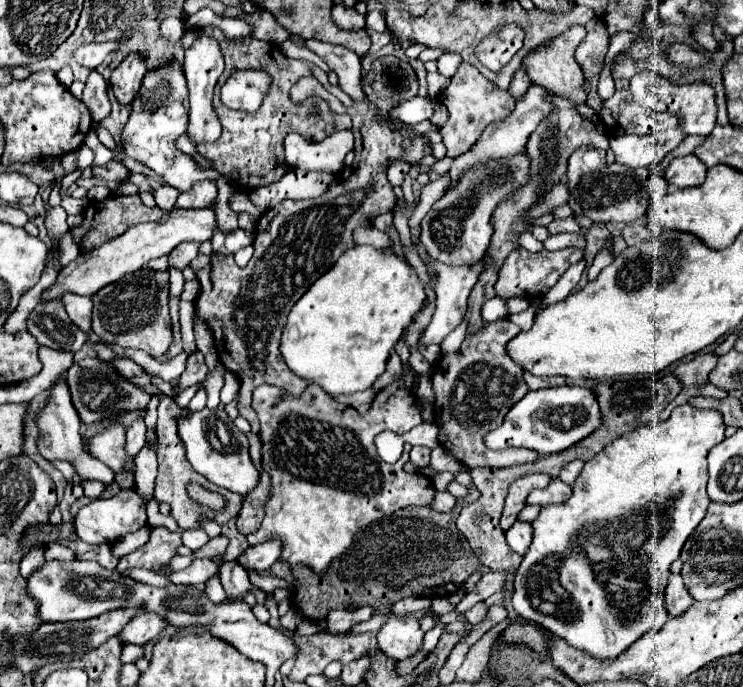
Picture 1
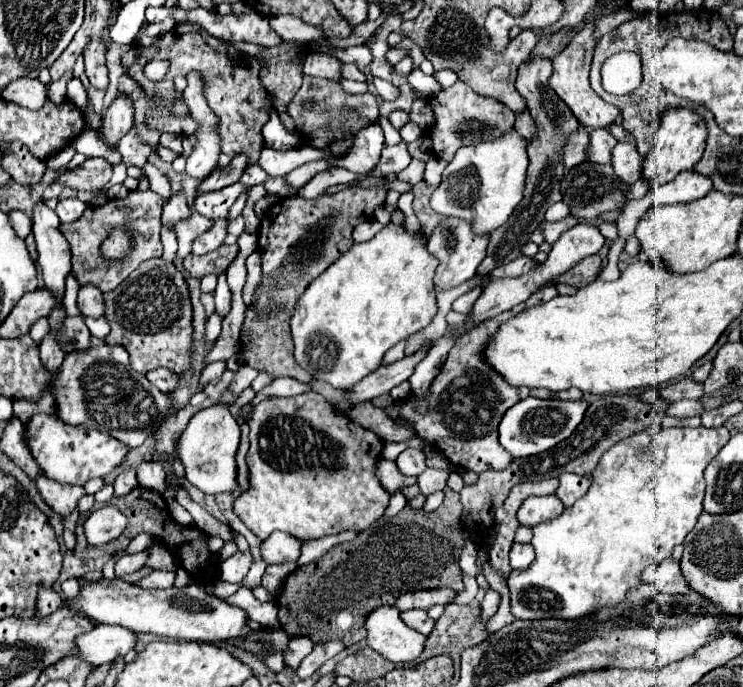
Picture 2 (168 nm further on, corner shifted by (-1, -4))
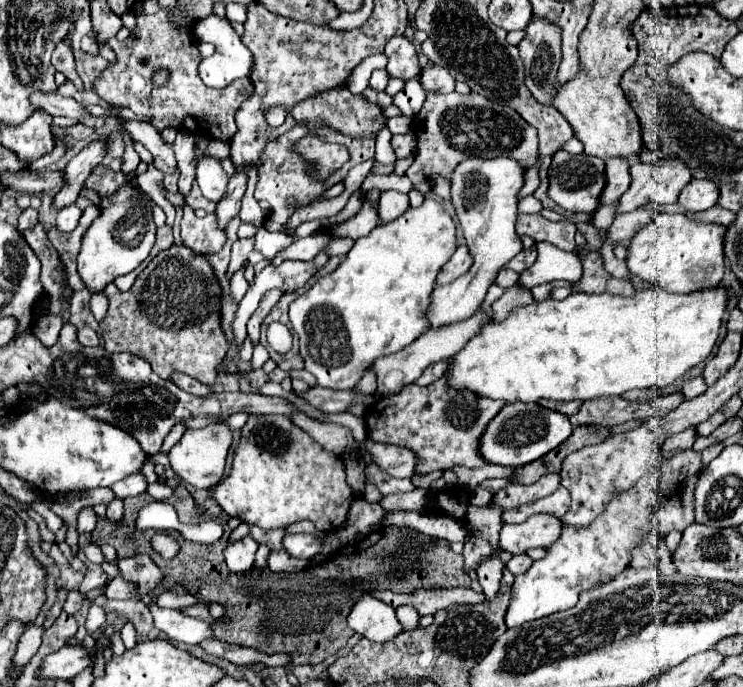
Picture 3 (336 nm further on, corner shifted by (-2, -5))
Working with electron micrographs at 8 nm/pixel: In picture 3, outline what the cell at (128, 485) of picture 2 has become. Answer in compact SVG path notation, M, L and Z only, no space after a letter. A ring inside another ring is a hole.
M116 497L108 503L108 509L106 509L106 517L114 519L114 521L120 521L122 519L122 513L124 513L124 499Z

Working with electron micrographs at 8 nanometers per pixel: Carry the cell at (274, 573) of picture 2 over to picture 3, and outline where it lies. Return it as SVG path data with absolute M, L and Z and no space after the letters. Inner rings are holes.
M284 549L274 551L268 557L268 567L270 567L270 571L276 571L276 573L280 573L280 571L284 571L284 573L298 573L298 571L306 569L308 565L310 565L310 561L294 559Z

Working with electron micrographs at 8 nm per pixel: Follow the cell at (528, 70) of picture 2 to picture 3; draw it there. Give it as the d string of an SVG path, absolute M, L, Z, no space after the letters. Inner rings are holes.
M532 17L530 25L526 27L526 37L518 45L520 59L526 69L526 87L532 97L542 105L552 105L552 99L558 91L558 65L560 65L560 33L548 21L538 21Z

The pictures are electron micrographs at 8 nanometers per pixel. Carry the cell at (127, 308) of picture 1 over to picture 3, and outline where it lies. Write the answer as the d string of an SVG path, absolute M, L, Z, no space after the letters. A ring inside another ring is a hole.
M172 245L168 251L158 253L148 263L148 267L138 275L138 279L130 291L122 293L116 289L114 283L110 283L104 289L104 293L110 303L108 313L100 323L106 351L110 351L110 353L130 351L130 353L146 359L152 365L152 371L156 375L160 375L162 379L168 379L170 373L174 373L174 371L182 371L182 373L198 379L204 385L214 385L218 367L222 365L226 351L228 351L228 341L224 339L224 333L220 329L220 313L218 313L220 285L212 273L210 265L200 255L194 255L194 251L188 247Z

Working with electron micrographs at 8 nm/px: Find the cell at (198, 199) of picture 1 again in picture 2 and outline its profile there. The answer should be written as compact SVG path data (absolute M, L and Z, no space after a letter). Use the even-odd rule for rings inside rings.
M235 156L235 158L231 158L231 162L225 168L217 168L209 178L205 178L199 184L199 194L221 190L225 186L231 186L231 184L239 182L239 178L245 172L247 164L249 164L249 156Z

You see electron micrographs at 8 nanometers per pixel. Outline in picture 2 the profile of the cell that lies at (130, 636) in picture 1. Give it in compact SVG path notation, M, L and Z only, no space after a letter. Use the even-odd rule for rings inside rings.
M97 624L91 632L77 636L75 656L89 662L93 668L113 662L117 656L125 656L133 650L137 636L129 628Z

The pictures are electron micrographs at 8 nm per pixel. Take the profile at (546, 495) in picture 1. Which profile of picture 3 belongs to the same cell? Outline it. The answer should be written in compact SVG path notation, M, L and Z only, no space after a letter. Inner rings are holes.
M550 513L530 515L520 525L504 523L500 531L500 547L514 555L530 547L548 547L558 539L562 521Z

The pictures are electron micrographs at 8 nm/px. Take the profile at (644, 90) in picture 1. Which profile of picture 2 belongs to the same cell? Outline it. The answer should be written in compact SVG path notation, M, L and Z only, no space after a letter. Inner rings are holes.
M683 108L667 110L661 118L657 142L655 142L653 150L643 160L643 170L641 170L643 180L649 184L649 188L653 188L653 182L663 186L669 180L673 180L679 172L693 170L705 150L705 140L707 140L707 128L699 114L695 114L691 110L683 110Z

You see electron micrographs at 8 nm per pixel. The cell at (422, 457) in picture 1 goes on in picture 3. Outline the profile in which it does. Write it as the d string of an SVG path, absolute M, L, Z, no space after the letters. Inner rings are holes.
M368 439L366 441L366 451L372 455L374 463L378 467L382 467L386 473L390 473L392 477L410 479L416 471L418 457L416 457L414 451L410 451L406 447L384 445L384 443L376 443L376 441Z

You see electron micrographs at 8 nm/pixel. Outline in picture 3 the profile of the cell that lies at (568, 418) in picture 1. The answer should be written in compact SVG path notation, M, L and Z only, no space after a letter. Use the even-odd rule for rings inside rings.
M508 403L486 427L486 433L482 437L482 457L486 457L488 463L498 463L506 467L526 465L558 447L570 437L570 433L572 423L564 413L546 409L538 403Z

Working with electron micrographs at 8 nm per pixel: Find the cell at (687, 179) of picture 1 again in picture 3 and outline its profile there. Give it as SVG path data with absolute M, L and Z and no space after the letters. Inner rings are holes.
M692 179L678 195L678 205L682 205L690 213L706 211L714 207L718 201L718 187L712 181Z

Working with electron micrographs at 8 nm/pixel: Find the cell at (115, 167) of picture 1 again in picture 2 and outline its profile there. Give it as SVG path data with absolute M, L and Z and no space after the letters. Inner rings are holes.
M87 158L75 170L65 170L57 176L57 184L73 190L99 192L111 180L111 164L105 158Z

